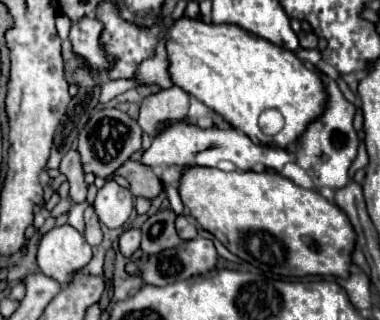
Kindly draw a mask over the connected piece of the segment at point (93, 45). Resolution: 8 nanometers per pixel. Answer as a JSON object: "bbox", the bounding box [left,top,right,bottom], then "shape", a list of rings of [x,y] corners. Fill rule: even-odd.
{"bbox":[70,17,114,77],"shape":[[[82,17],[78,21],[72,21],[70,27],[70,43],[72,51],[80,55],[88,67],[104,73],[104,77],[110,73],[114,59],[108,55],[106,45],[102,43],[104,23],[96,17]]]}

